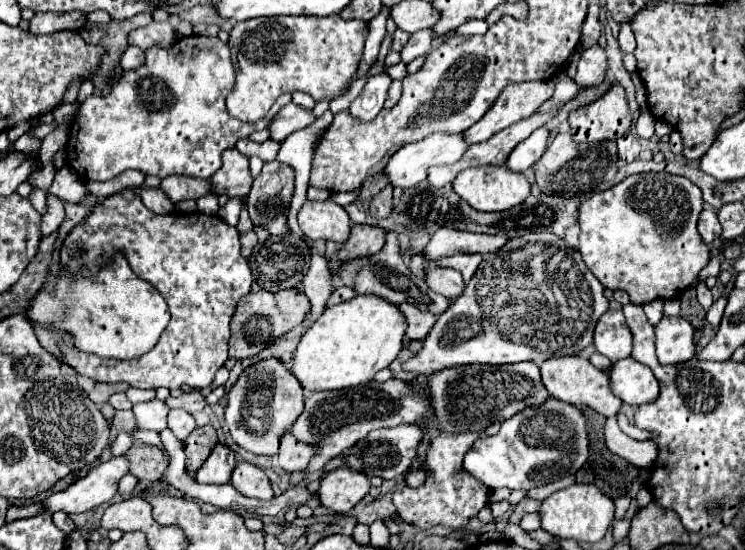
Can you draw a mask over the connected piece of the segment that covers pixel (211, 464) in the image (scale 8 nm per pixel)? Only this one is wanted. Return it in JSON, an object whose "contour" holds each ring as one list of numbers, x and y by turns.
{"contour":[[217,442,205,464,197,470,197,480,203,484,227,484,235,468,235,452,225,444]]}

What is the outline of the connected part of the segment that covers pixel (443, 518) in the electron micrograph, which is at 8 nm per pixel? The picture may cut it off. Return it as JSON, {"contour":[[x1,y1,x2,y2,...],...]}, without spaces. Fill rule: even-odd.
{"contour":[[441,432,431,438,431,446,427,450,427,462,421,462,421,470,427,472,427,482,421,488,401,488,393,494,393,502,397,506,397,516,401,522,413,524,419,530,429,530,437,524,447,526,449,530,461,530,469,518,477,516,477,512,487,504,489,488,485,490,479,480,465,474,461,470,463,456,473,446,473,442,481,434,465,432,465,434,449,434]]}

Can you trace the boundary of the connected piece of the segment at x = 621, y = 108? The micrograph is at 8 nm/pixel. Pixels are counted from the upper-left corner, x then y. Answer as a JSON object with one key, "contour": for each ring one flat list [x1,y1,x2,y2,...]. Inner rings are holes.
{"contour":[[611,84,611,88,595,102,569,112,571,134,575,142,597,142,597,140,617,140,631,126,631,112,627,106,627,96,621,84]]}

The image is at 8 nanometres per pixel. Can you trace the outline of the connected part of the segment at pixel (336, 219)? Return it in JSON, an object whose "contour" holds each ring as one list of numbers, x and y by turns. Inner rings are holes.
{"contour":[[305,202,299,210,299,226,311,240,333,240,345,242,351,230,351,218,343,206,325,202]]}

